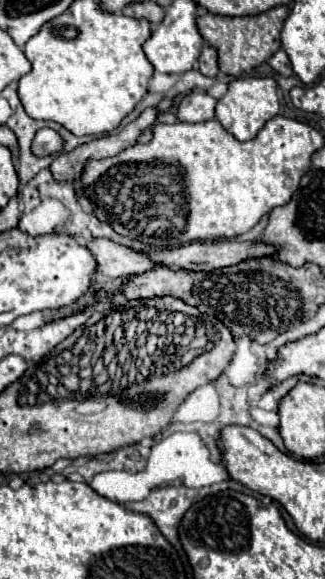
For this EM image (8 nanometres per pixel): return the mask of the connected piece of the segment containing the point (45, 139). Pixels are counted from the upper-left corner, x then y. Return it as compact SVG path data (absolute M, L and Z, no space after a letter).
M43 128L35 134L33 138L33 154L37 156L45 156L45 154L51 154L51 152L57 152L61 150L63 142L61 142L61 136L55 132L55 130L49 130L49 128Z

